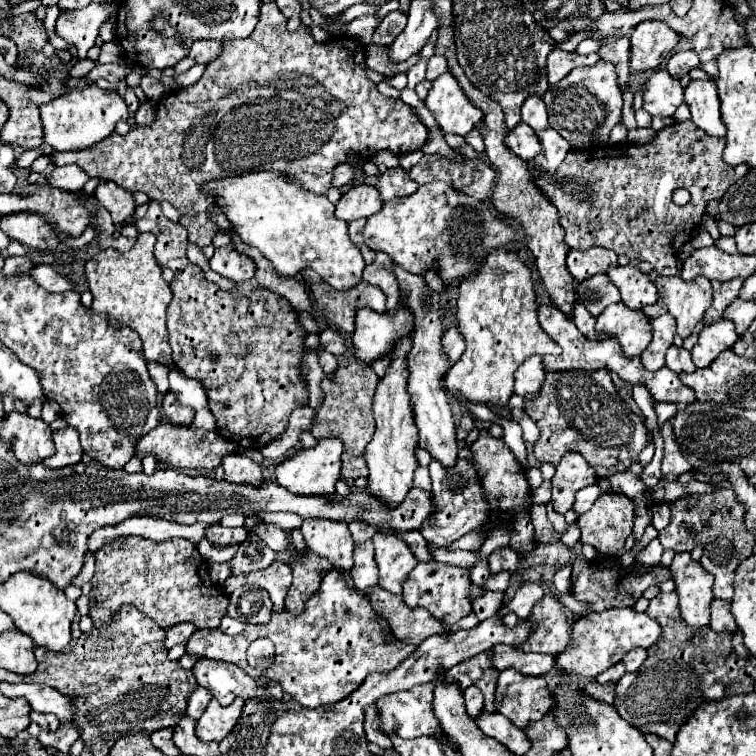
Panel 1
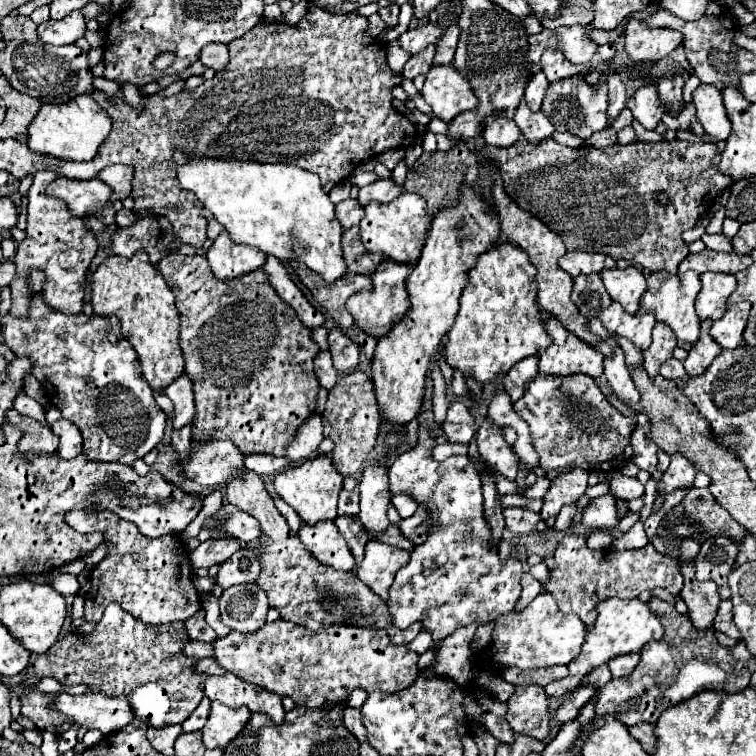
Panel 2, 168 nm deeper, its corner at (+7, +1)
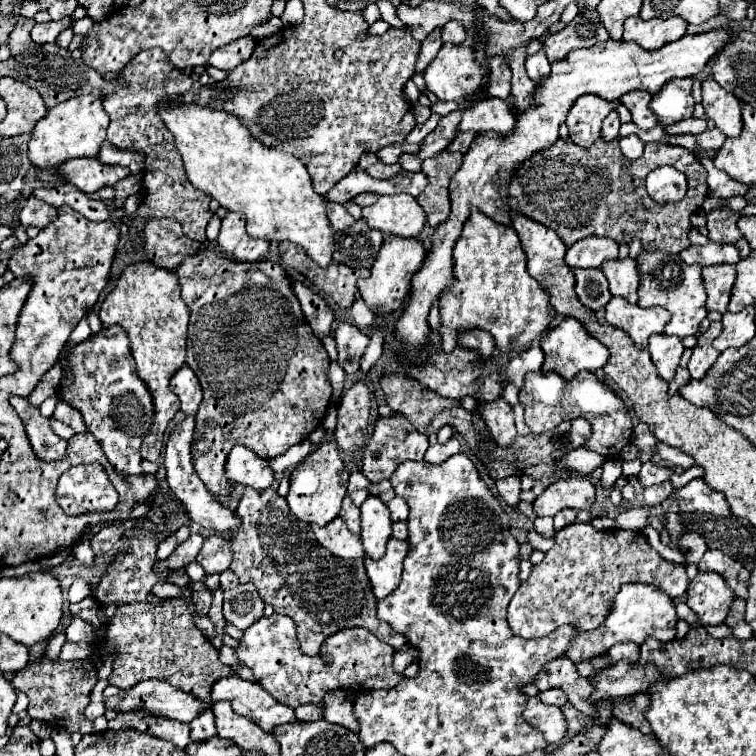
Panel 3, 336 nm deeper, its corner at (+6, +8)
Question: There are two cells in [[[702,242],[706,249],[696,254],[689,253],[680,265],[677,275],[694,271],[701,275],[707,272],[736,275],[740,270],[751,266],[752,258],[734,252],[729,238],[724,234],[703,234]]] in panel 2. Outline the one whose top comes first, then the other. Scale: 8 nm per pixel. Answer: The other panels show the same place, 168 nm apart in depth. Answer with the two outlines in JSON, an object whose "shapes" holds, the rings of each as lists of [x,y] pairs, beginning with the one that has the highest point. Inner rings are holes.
{"shapes":[[[[705,233],[701,239],[708,249],[722,251],[725,253],[734,252],[731,240],[722,233],[714,235]]],[[[706,248],[696,254],[689,253],[680,265],[677,275],[694,271],[701,275],[707,272],[736,275],[740,270],[751,266],[752,258],[736,252],[725,253]]]]}

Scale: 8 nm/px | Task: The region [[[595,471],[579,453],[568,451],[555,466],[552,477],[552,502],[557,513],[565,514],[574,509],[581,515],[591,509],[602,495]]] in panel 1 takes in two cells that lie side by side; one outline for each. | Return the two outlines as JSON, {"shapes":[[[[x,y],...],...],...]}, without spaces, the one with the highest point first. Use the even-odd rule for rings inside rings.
{"shapes":[[[[568,451],[555,466],[552,477],[552,502],[557,513],[565,514],[575,502],[575,494],[582,487],[595,483],[595,471],[579,453]]],[[[596,482],[587,487],[582,487],[582,489],[579,489],[575,494],[575,502],[572,509],[574,509],[577,515],[589,511],[599,495],[602,495],[602,493],[599,484]]]]}

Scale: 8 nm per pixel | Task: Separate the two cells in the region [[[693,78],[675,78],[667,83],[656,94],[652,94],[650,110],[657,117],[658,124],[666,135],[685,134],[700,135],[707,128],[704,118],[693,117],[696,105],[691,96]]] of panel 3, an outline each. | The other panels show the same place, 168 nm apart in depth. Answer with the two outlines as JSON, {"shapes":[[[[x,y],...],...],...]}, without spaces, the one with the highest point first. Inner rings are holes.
{"shapes":[[[[675,78],[656,94],[652,94],[650,110],[657,117],[658,124],[671,125],[693,116],[696,105],[691,96],[693,78]]],[[[688,117],[671,125],[662,125],[666,135],[679,136],[685,134],[700,135],[707,128],[707,121],[704,118]]]]}

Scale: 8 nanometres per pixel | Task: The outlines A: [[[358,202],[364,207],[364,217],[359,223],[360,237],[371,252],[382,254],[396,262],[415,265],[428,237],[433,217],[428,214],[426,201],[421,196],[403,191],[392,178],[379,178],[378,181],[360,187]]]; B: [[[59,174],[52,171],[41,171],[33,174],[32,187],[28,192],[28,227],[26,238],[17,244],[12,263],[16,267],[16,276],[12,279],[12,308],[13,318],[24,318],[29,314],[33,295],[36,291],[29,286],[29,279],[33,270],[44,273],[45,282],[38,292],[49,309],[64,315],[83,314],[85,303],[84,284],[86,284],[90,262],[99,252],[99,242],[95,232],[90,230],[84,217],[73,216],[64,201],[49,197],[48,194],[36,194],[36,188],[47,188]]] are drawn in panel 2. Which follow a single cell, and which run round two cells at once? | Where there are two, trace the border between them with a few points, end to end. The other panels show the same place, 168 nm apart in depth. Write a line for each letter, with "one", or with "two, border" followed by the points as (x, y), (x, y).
A: two, border (402, 190), (390, 201), (383, 203), (372, 200), (364, 207)
B: one

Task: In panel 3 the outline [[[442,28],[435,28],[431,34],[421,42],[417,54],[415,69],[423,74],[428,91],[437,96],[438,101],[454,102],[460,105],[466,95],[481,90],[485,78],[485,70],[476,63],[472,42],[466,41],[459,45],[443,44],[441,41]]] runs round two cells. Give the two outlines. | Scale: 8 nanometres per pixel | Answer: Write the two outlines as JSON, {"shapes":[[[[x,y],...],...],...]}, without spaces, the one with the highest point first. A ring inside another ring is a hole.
{"shapes":[[[[435,28],[431,34],[421,42],[419,53],[417,54],[415,69],[416,72],[423,73],[429,63],[435,59],[439,53],[443,42],[441,41],[442,28]]],[[[469,40],[459,45],[451,43],[442,45],[435,59],[429,63],[422,74],[428,91],[434,93],[438,101],[454,102],[461,105],[466,99],[466,95],[481,90],[486,72],[476,63],[472,42]]]]}

